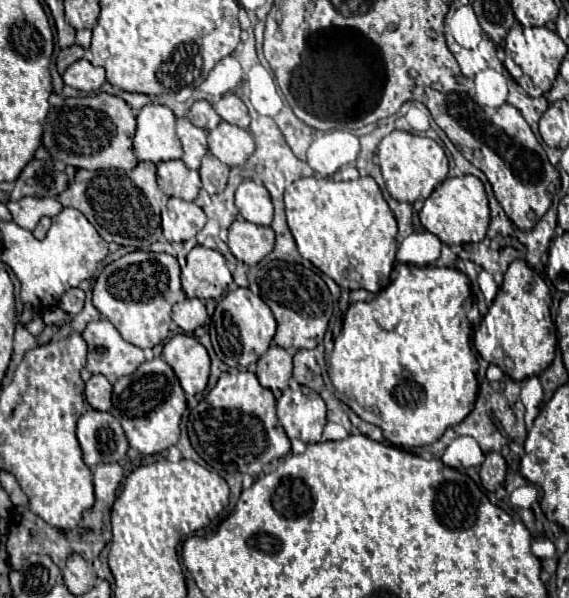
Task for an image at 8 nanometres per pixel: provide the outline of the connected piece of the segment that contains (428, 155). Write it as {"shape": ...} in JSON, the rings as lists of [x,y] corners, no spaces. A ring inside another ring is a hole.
{"shape":[[[392,131],[378,143],[378,165],[390,197],[406,203],[414,203],[418,199],[426,201],[448,175],[448,159],[444,149],[434,139],[408,131]]]}

